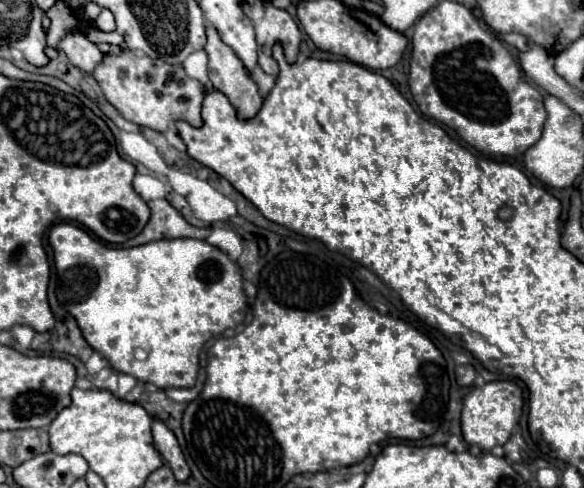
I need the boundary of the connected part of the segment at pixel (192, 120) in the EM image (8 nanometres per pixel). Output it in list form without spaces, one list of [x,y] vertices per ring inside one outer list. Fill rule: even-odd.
[[[125,49],[121,55],[105,55],[103,63],[95,67],[93,77],[101,85],[107,101],[131,123],[165,133],[171,123],[187,121],[193,127],[201,127],[201,103],[205,89],[197,79],[187,77],[183,67],[159,63],[141,51]]]

